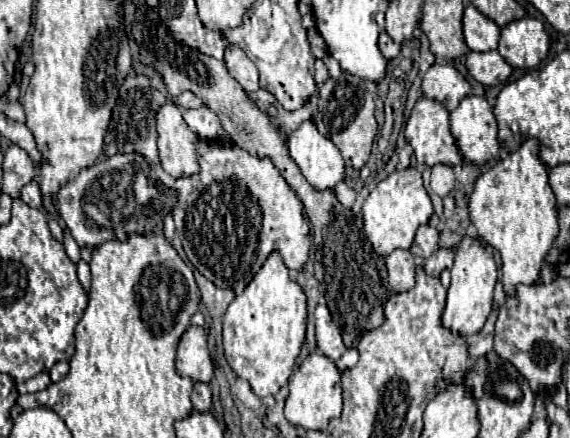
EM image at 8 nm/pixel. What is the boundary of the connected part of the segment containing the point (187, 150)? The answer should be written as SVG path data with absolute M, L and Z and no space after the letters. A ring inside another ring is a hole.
M170 101L164 107L160 107L156 115L156 129L158 129L160 161L164 171L174 179L200 173L200 167L196 161L198 139L184 123L182 109Z

